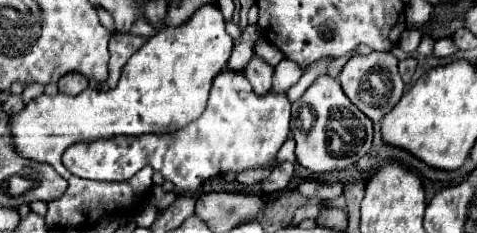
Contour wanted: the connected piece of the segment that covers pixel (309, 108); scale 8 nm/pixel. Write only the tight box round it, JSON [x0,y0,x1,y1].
[291,75,373,173]

